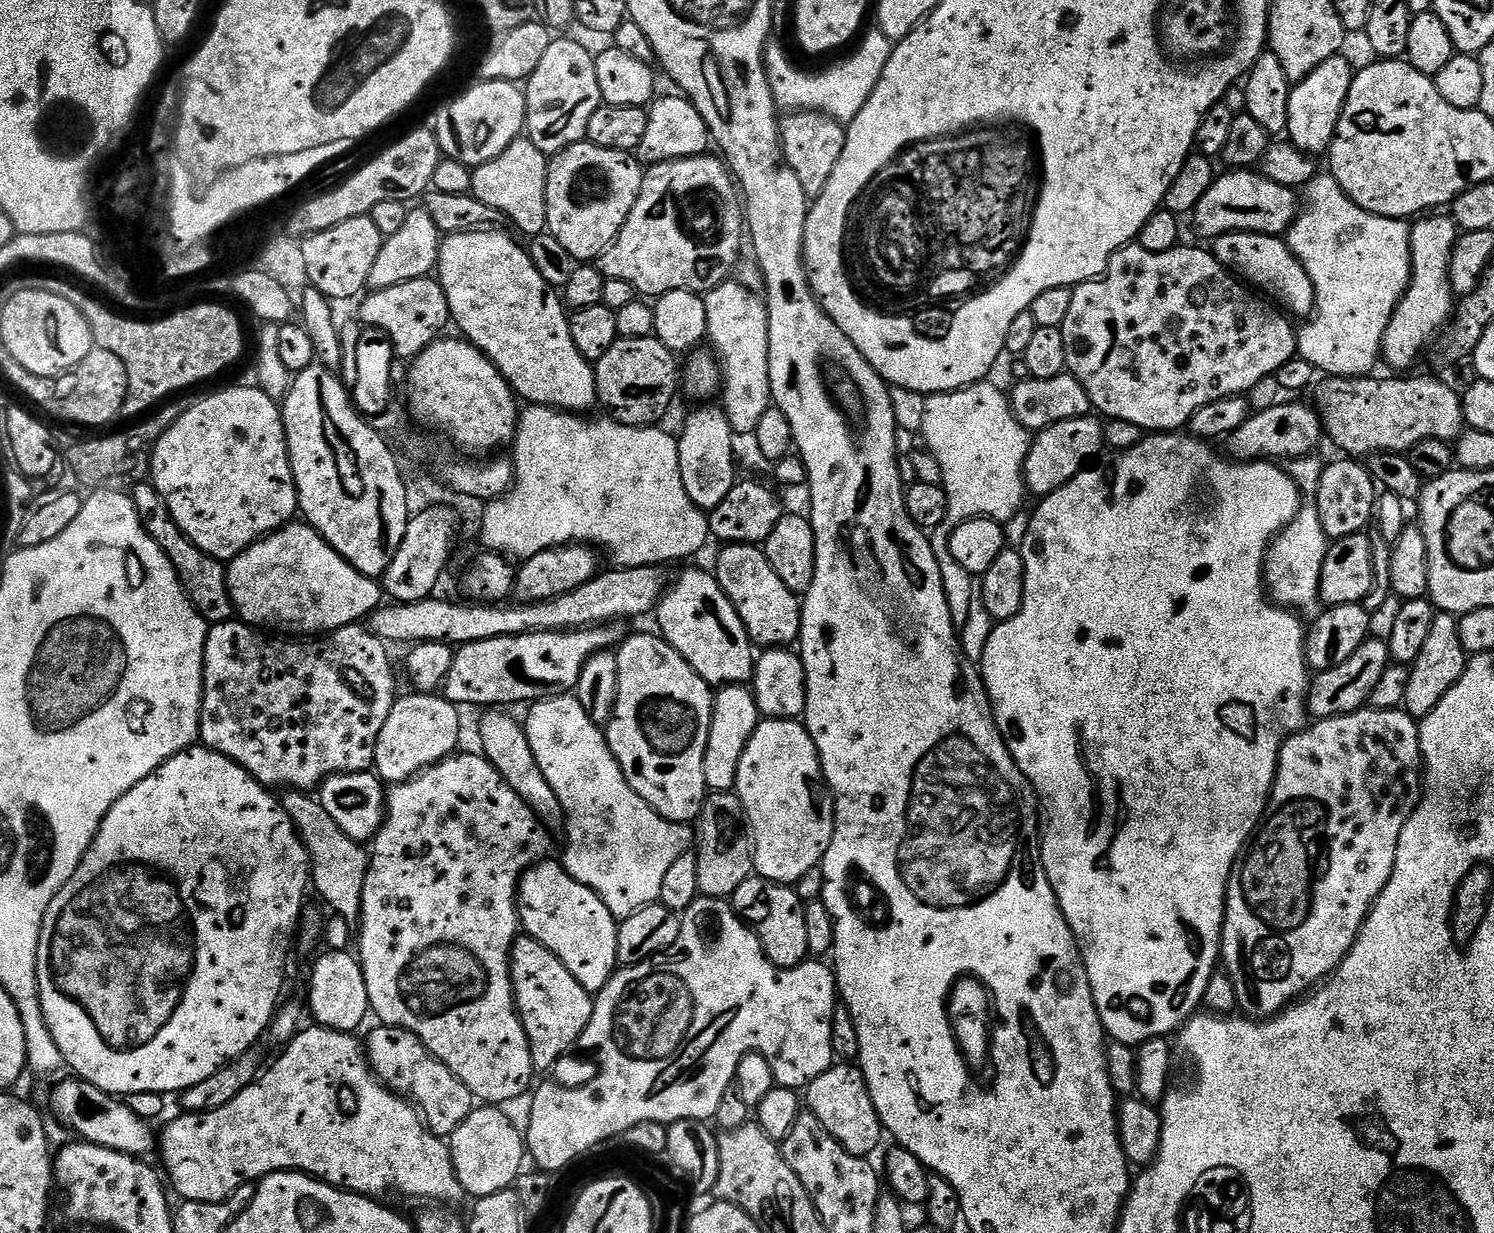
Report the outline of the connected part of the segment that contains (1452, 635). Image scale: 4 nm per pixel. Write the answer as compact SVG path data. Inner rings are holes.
M1437 611L1434 618L1434 626L1418 658L1408 668L1408 681L1406 682L1406 698L1402 705L1413 720L1419 722L1428 716L1446 698L1446 693L1458 678L1468 668L1469 655L1464 651L1462 638L1458 638L1459 619L1453 613Z

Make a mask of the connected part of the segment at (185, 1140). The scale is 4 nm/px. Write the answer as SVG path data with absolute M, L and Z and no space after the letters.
M319 1026L311 1027L305 1027L297 1032L281 1051L285 1052L273 1062L272 1068L265 1067L251 1084L248 1084L237 1096L230 1098L230 1102L226 1102L226 1106L218 1106L218 1110L213 1112L180 1114L177 1120L172 1120L165 1126L164 1133L162 1131L159 1133L158 1156L164 1159L165 1169L163 1168L163 1171L166 1173L166 1180L171 1191L173 1193L176 1191L180 1195L181 1201L214 1202L233 1196L238 1190L238 1186L249 1182L259 1182L272 1172L293 1171L303 1172L305 1176L315 1176L317 1180L323 1180L325 1184L339 1186L345 1192L354 1192L358 1196L369 1198L384 1198L380 1196L386 1195L387 1192L397 1192L400 1196L413 1196L416 1200L428 1200L424 1202L452 1202L448 1200L456 1200L459 1196L463 1197L465 1191L456 1177L449 1145L441 1137L428 1131L421 1113L405 1097L397 1096L396 1093L391 1092L372 1073L361 1041L359 1044L355 1040L357 1037L350 1032L339 1032L333 1028L321 1028Z

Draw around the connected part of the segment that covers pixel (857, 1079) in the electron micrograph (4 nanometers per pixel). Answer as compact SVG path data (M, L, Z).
M840 1062L826 1070L806 1089L806 1108L813 1112L822 1122L824 1129L833 1136L840 1145L855 1156L871 1157L871 1152L880 1144L882 1125L878 1118L878 1110L874 1110L874 1102L868 1093L866 1078L859 1067L848 1062Z

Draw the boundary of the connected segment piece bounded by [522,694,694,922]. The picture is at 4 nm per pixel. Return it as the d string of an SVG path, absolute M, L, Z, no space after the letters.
M553 694L545 696L544 699L535 701L529 708L532 709L529 710L528 717L523 717L522 720L524 733L530 742L530 750L534 750L534 758L538 758L538 770L542 770L542 774L546 774L546 782L550 782L550 790L554 790L554 794L558 794L558 802L564 811L566 829L568 828L568 849L565 850L564 857L562 857L564 868L578 882L582 882L587 888L594 890L594 894L598 894L598 898L602 898L606 910L610 910L610 914L618 922L625 920L630 914L642 910L647 904L657 903L660 898L660 891L662 890L662 878L666 878L666 870L670 870L670 866L674 866L674 862L678 862L678 858L685 855L693 847L693 829L687 824L679 824L673 820L662 818L662 814L655 812L635 792L630 786L630 782L626 782L626 778L622 774L622 770L618 766L618 762L608 745L605 729L601 725L594 723L590 718L590 714L586 714L586 710L582 710L582 702L578 702L576 695Z

